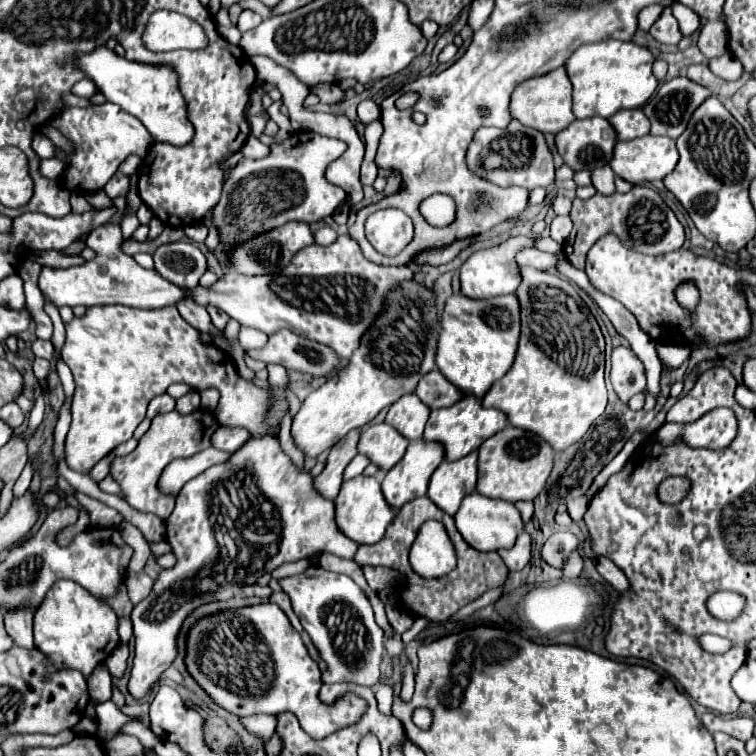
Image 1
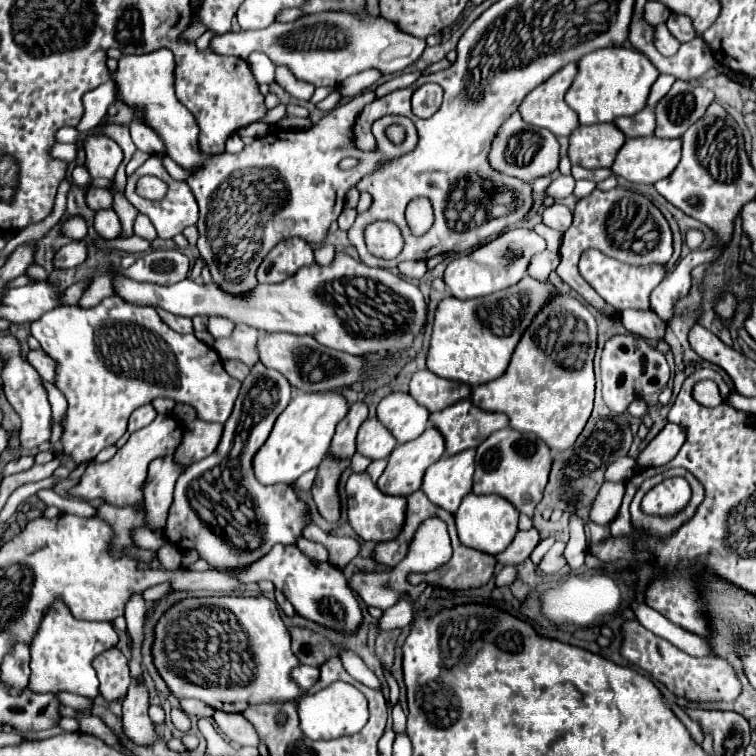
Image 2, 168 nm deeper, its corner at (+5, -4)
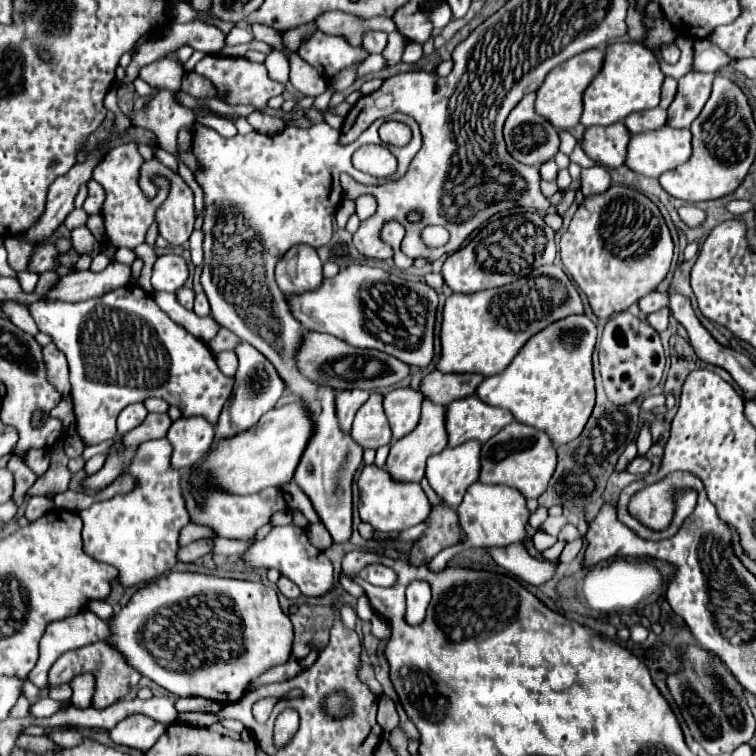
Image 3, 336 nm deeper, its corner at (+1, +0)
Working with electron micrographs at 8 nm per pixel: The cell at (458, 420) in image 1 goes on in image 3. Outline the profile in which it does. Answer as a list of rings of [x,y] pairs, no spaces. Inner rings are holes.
[[[476,394],[454,400],[446,412],[448,446],[460,446],[468,440],[486,442],[512,420],[510,410],[484,404]]]

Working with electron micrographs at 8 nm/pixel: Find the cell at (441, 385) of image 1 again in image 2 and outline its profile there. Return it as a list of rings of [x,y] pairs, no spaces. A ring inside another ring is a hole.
[[[420,370],[410,380],[410,396],[422,404],[428,412],[444,410],[454,402],[468,398],[472,392],[470,386],[458,384],[452,380],[444,380],[430,370]]]

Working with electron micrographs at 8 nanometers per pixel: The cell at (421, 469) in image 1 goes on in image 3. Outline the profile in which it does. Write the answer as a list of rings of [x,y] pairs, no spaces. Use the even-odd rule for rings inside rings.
[[[424,398],[424,402],[422,402],[422,418],[420,418],[418,426],[414,428],[414,432],[404,436],[402,440],[396,440],[390,446],[390,454],[388,454],[388,460],[386,460],[386,470],[390,472],[390,476],[394,480],[410,480],[410,482],[420,482],[422,480],[424,468],[426,468],[426,458],[432,456],[432,454],[442,452],[446,448],[446,444],[448,444],[444,418],[446,418],[446,406],[434,404],[432,400]]]

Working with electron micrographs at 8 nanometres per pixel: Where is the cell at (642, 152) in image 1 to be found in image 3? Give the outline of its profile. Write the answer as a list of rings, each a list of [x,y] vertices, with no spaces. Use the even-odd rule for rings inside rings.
[[[664,126],[646,134],[636,134],[628,144],[626,166],[640,176],[658,178],[668,170],[684,164],[692,156],[690,130]]]

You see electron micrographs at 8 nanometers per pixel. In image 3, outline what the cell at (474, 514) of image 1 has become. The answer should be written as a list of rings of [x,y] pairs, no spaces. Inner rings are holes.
[[[474,482],[466,494],[462,504],[458,506],[460,528],[468,534],[470,548],[490,548],[490,546],[508,546],[526,540],[526,524],[528,524],[528,508],[526,498],[520,490],[502,486],[502,484],[482,484]]]

